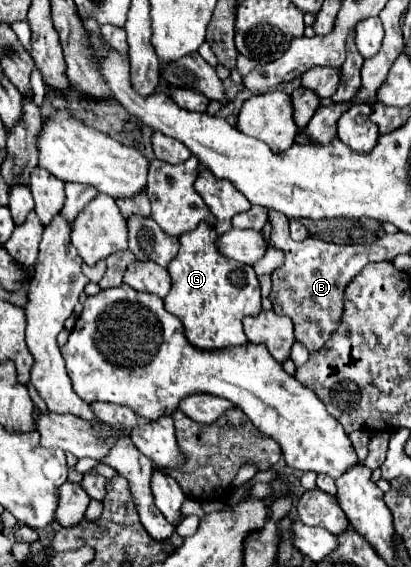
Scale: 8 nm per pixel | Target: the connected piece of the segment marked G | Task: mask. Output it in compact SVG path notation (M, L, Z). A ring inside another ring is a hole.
M199 225L199 229L179 237L181 247L169 267L173 287L163 299L165 309L183 323L187 341L205 351L245 345L247 337L241 321L247 315L257 317L261 313L261 293L255 271L249 265L227 261L219 249L215 249L215 237L217 233L211 225Z

